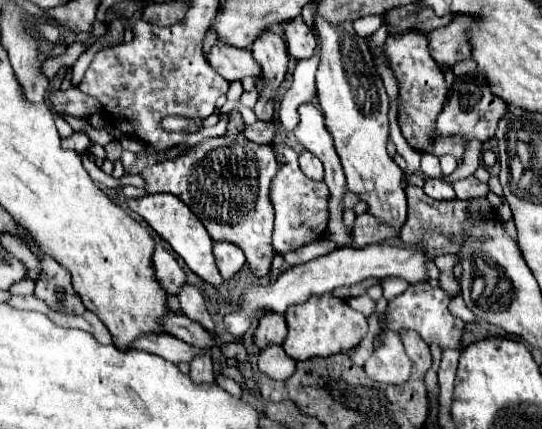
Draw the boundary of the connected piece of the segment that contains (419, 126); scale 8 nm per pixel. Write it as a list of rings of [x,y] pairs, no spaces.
[[[408,30],[408,34],[390,34],[386,38],[386,54],[390,58],[394,76],[400,82],[400,114],[398,114],[398,124],[400,130],[406,138],[406,142],[418,150],[420,154],[434,154],[434,156],[444,156],[452,154],[458,164],[464,162],[464,152],[466,152],[466,138],[462,136],[448,136],[448,138],[434,138],[434,126],[436,118],[446,102],[446,84],[444,84],[444,74],[440,66],[434,62],[428,50],[428,38],[426,34],[420,34],[416,30]]]

